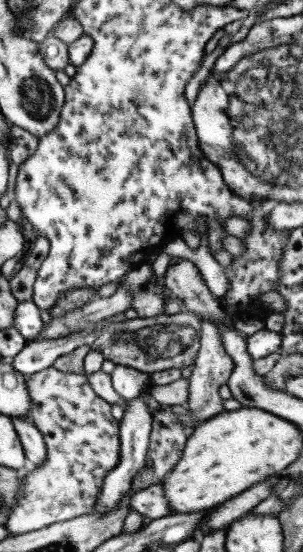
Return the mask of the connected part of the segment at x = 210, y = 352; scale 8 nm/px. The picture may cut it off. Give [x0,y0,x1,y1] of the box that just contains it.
[176,313,234,429]

